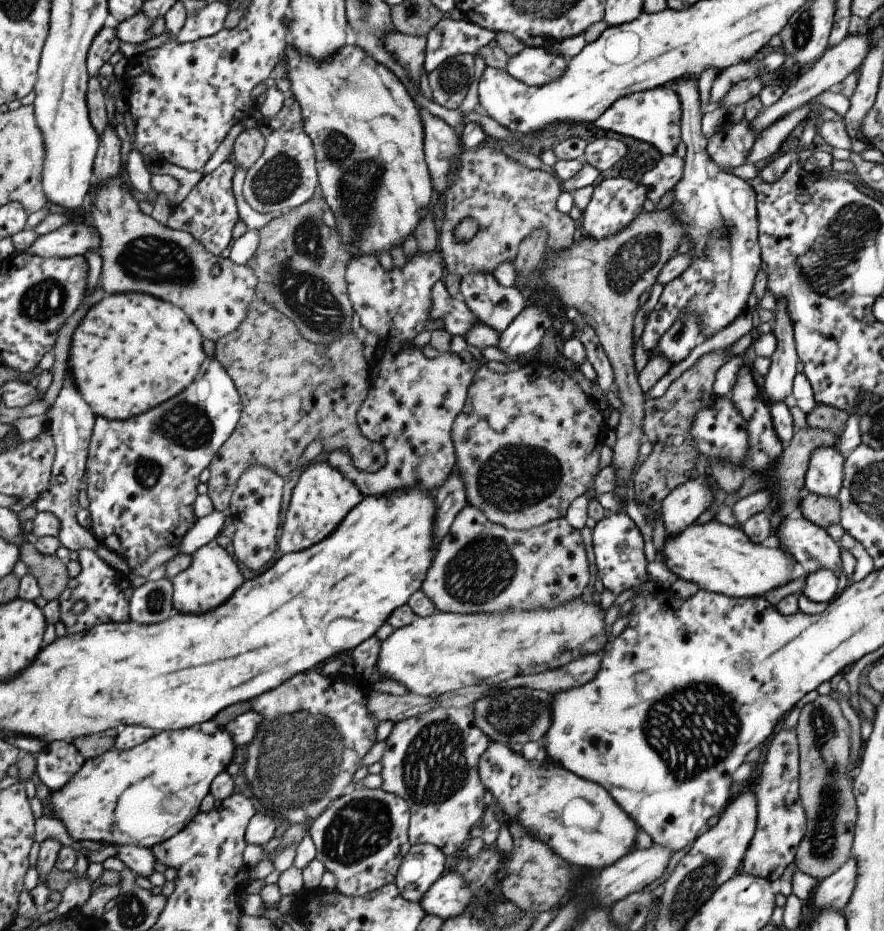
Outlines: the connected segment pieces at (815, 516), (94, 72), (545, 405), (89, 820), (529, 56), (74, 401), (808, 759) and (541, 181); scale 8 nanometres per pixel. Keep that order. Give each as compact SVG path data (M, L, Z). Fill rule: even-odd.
M806 492L802 495L798 513L812 524L826 529L840 522L841 504L837 498Z
M104 25L92 41L87 54L86 64L90 77L99 76L98 70L119 50L120 43L120 38L116 36L116 28Z
M529 362L526 366L518 370L507 373L492 372L488 366L481 364L474 373L474 380L468 388L466 404L462 412L456 416L454 426L452 426L452 440L456 451L455 468L462 476L468 503L481 510L490 522L499 524L507 529L525 531L536 526L540 526L566 516L570 504L586 494L594 476L600 472L600 450L606 444L606 436L609 427L606 424L602 409L586 393L582 391L576 380L574 380L564 369L556 367L554 364L546 366L534 366L534 362Z
M214 720L204 722L204 724L200 724L200 726L191 726L175 731L160 732L160 734L156 734L152 736L150 740L144 742L144 744L135 746L130 750L124 750L124 752L120 752L120 750L114 747L112 750L107 750L104 754L100 754L100 756L97 756L96 758L85 760L82 768L70 778L69 784L66 784L66 786L60 790L56 790L54 793L50 792L50 802L48 802L48 804L54 807L54 814L52 814L51 818L60 820L66 827L70 838L78 843L92 841L100 842L100 844L104 846L135 844L136 846L152 848L152 846L156 846L161 842L172 838L175 834L178 834L180 829L184 828L184 826L198 814L200 811L201 800L209 793L211 782L214 782L214 778L216 778L222 770L227 770L230 763L239 759L239 754L240 749L234 744L232 736L226 732L224 727L216 726Z
M525 47L522 52L510 57L505 70L526 86L544 86L564 74L568 61L545 48Z
M68 369L65 370L64 384L51 409L48 410L48 427L54 440L54 462L51 468L51 477L46 490L39 494L35 501L36 509L39 512L46 511L57 516L60 520L60 532L58 538L61 546L65 546L71 553L78 553L82 549L95 550L99 545L96 537L82 527L76 519L76 512L80 509L78 494L82 488L82 476L86 470L90 440L96 422L94 412L80 396L74 378Z
M819 695L814 701L802 706L795 728L799 742L799 793L806 820L806 834L800 842L794 864L803 873L819 881L830 878L850 860L852 852L856 819L857 802L853 794L853 778L848 775L848 758L850 758L850 722L842 714L838 700L830 695Z
M416 104L416 108L420 110L420 118L422 118L424 127L425 159L432 178L434 193L437 195L436 198L442 194L441 196L446 202L444 204L444 221L439 234L438 250L441 253L442 260L444 260L444 268L450 274L458 274L458 276L464 277L466 274L474 272L493 273L498 264L513 262L522 240L532 230L544 228L544 226L548 230L547 250L564 250L564 248L568 248L572 244L574 241L575 220L568 214L560 212L556 207L556 200L564 190L560 180L550 169L529 169L523 163L506 155L506 153L486 146L472 148L472 150L468 150L466 147L462 148L460 136L442 118L430 114L420 104ZM456 160L460 162L460 168L458 168L458 172L454 176L454 182L448 182L452 162L456 162ZM464 218L474 218L478 222L478 226L480 226L478 234L470 242L460 242L454 236L454 228Z

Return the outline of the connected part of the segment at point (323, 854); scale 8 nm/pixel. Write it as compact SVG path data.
M353 789L348 794L334 800L312 824L309 835L316 847L316 859L325 866L325 870L334 874L336 890L351 897L364 896L388 883L394 883L402 859L408 853L410 806L395 794L384 789Z

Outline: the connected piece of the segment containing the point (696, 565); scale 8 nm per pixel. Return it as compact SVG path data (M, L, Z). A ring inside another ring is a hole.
M714 518L705 524L690 524L676 536L665 538L660 560L677 578L694 582L699 589L730 598L758 598L791 581L795 559L782 547L766 548L750 542L741 528L722 524Z

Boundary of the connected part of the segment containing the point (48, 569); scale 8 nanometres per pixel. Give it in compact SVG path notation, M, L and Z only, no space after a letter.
M27 540L21 546L20 560L26 564L27 572L34 575L41 590L41 596L47 601L54 600L66 590L70 576L67 564L56 555L46 556L36 550L33 540Z

